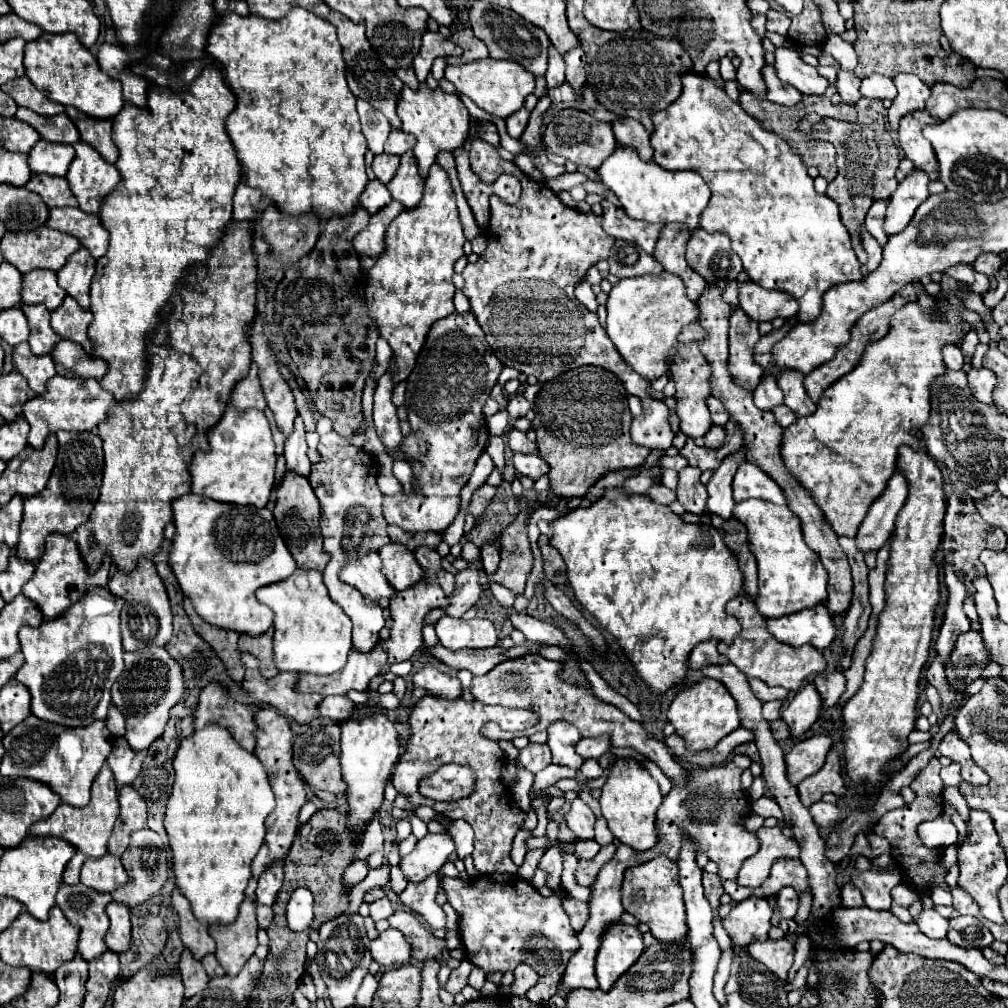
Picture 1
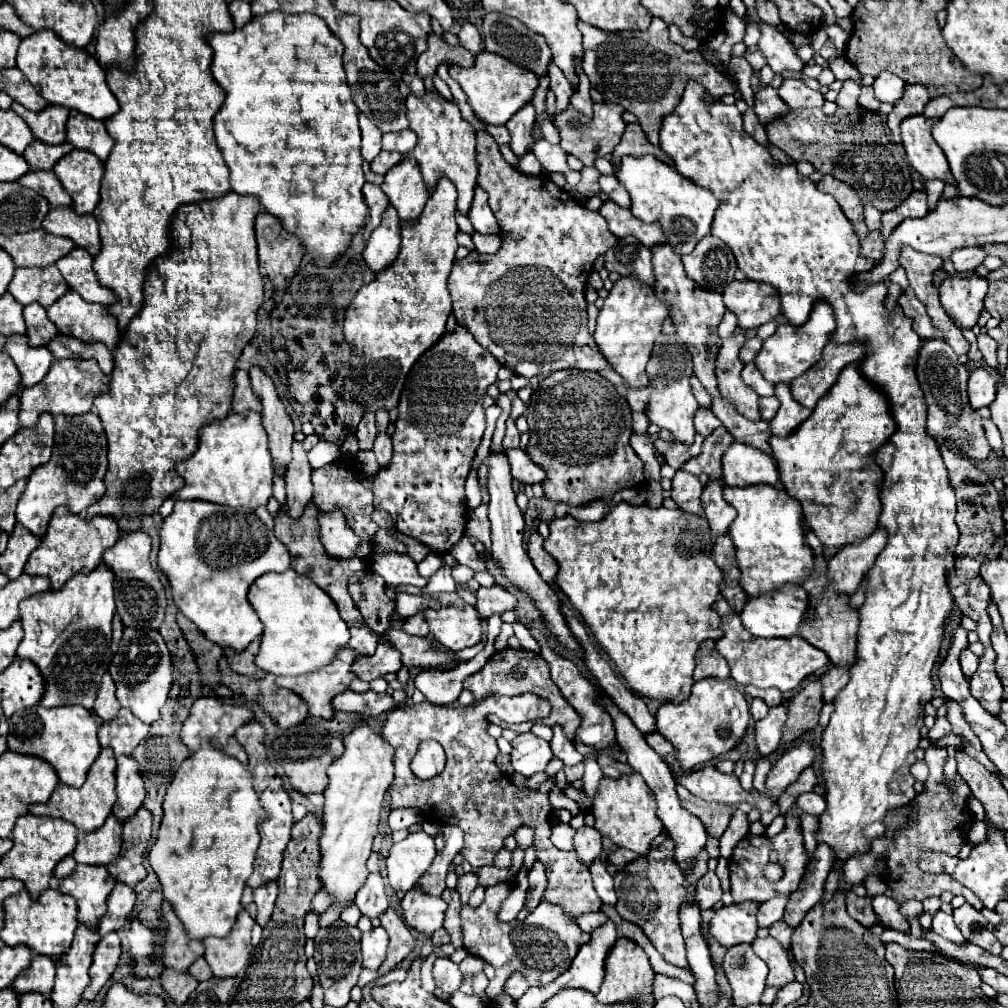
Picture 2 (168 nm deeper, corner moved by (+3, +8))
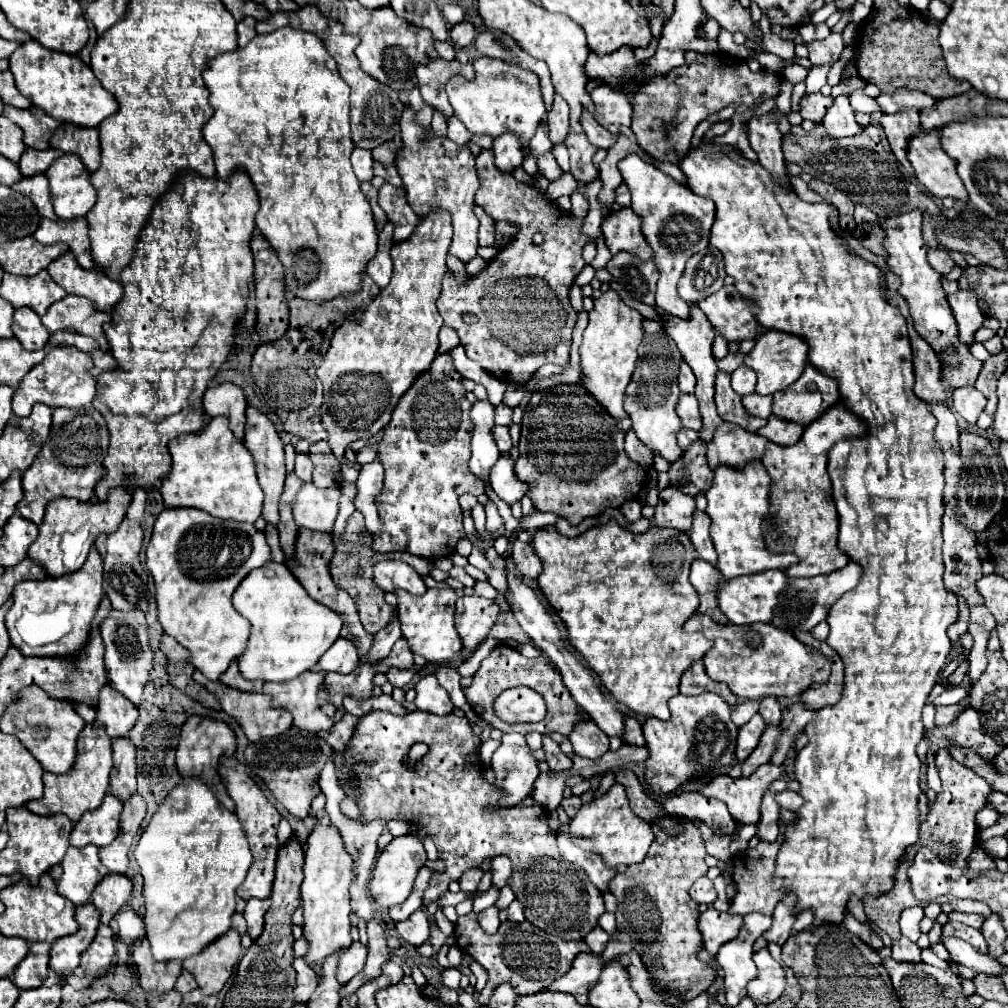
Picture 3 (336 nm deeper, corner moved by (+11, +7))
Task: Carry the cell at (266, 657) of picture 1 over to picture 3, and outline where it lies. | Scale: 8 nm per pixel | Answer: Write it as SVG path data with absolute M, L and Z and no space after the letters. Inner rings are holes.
M234 659L230 663L230 667L220 675L220 681L234 687L234 689L240 689L240 691L262 691L262 681L248 681L240 675L238 659Z

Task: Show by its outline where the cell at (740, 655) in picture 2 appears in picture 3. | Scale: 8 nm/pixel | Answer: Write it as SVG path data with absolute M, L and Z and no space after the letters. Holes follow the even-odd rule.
M694 613L686 623L684 623L686 631L702 631L708 639L714 641L712 649L704 655L704 667L706 673L714 679L714 681L722 681L730 687L730 691L738 697L746 697L746 699L762 699L766 695L772 697L794 697L800 695L804 689L808 689L812 683L822 683L830 677L830 663L828 659L820 653L810 649L808 645L800 643L792 633L778 629L774 625L768 623L752 623L748 627L740 627L740 625L718 625L716 621L712 621L712 617L708 615L700 615Z

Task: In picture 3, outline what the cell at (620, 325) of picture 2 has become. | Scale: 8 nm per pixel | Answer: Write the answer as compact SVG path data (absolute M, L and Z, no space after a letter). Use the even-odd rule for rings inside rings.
M608 289L598 299L594 299L594 309L590 311L590 321L584 331L584 341L580 345L584 389L592 393L616 419L626 417L624 391L638 361L638 347L644 337L642 323L644 317L636 309L628 307L614 289Z

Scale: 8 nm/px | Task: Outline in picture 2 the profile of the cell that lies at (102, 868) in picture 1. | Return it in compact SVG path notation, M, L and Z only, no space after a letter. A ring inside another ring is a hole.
M108 816L96 832L80 832L74 860L80 864L110 864L122 850L122 822Z

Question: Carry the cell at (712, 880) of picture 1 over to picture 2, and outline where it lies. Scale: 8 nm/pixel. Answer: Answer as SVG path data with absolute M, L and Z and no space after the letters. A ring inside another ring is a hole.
M706 872L696 884L696 904L700 910L712 908L722 898L722 888L716 872Z

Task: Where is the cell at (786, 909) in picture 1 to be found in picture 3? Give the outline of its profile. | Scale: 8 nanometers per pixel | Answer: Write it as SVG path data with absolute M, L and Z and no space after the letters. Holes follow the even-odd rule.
M748 913L744 915L744 925L740 929L740 935L720 947L716 961L724 969L728 1005L738 1005L740 999L746 997L746 985L758 973L752 961L752 945L760 935L770 929L770 925L772 925L770 915Z

